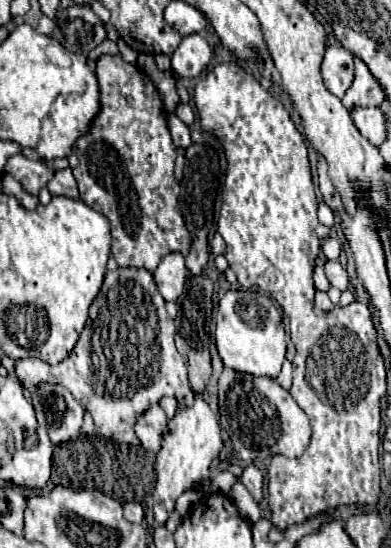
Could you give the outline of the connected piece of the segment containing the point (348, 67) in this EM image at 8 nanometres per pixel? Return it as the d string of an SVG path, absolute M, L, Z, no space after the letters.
M329 46L321 70L329 92L341 98L353 82L353 54L341 46Z

